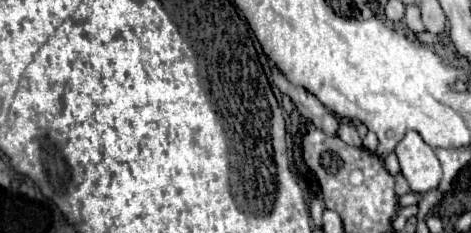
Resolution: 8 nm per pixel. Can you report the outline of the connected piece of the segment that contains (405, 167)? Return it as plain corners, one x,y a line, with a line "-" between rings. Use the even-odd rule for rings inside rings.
407,132
405,138
397,144
395,152
399,158
401,174
413,192
425,194
437,188
441,180
441,164
433,148
429,148
429,144
425,144
417,132

